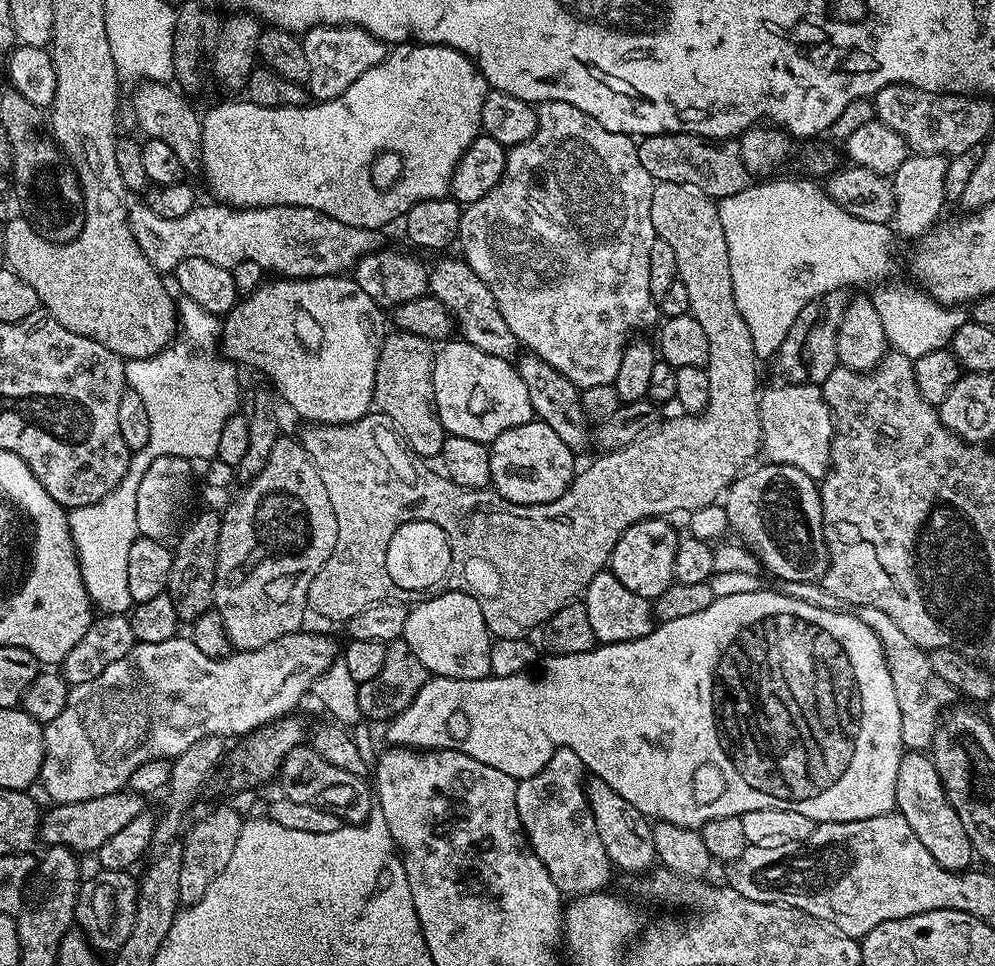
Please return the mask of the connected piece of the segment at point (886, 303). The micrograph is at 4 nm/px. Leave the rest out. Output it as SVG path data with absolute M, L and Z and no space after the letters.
M880 286L873 291L872 305L882 321L886 341L895 351L906 354L913 360L936 349L945 349L958 327L970 318L969 311L963 305L942 305L923 290L886 289L887 287Z

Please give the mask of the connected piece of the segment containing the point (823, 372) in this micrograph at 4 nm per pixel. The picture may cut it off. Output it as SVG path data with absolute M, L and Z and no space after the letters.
M836 289L811 300L802 308L782 345L774 355L774 363L789 383L822 384L838 366L837 330L848 308L849 295L843 289Z

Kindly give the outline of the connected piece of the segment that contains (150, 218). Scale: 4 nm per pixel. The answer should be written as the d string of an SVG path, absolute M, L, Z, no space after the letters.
M143 202L129 207L128 225L142 254L146 254L157 272L172 274L178 262L186 258L206 258L206 262L229 270L243 260L258 262L265 273L280 278L339 276L355 269L362 257L386 244L383 231L346 226L346 222L338 222L338 218L330 218L313 208L287 204L239 209L211 203L201 203L192 208L190 214L182 214L182 218L161 218Z

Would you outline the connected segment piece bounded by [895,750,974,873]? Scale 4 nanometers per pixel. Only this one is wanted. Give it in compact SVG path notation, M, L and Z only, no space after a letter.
M920 750L905 751L898 766L898 782L896 783L896 807L906 822L910 822L910 830L918 834L922 846L930 850L930 855L938 866L948 872L963 873L973 867L974 849L966 834L966 826L962 826L962 818L950 806L948 791L942 786L942 778L938 778L938 770L934 766L931 755Z

